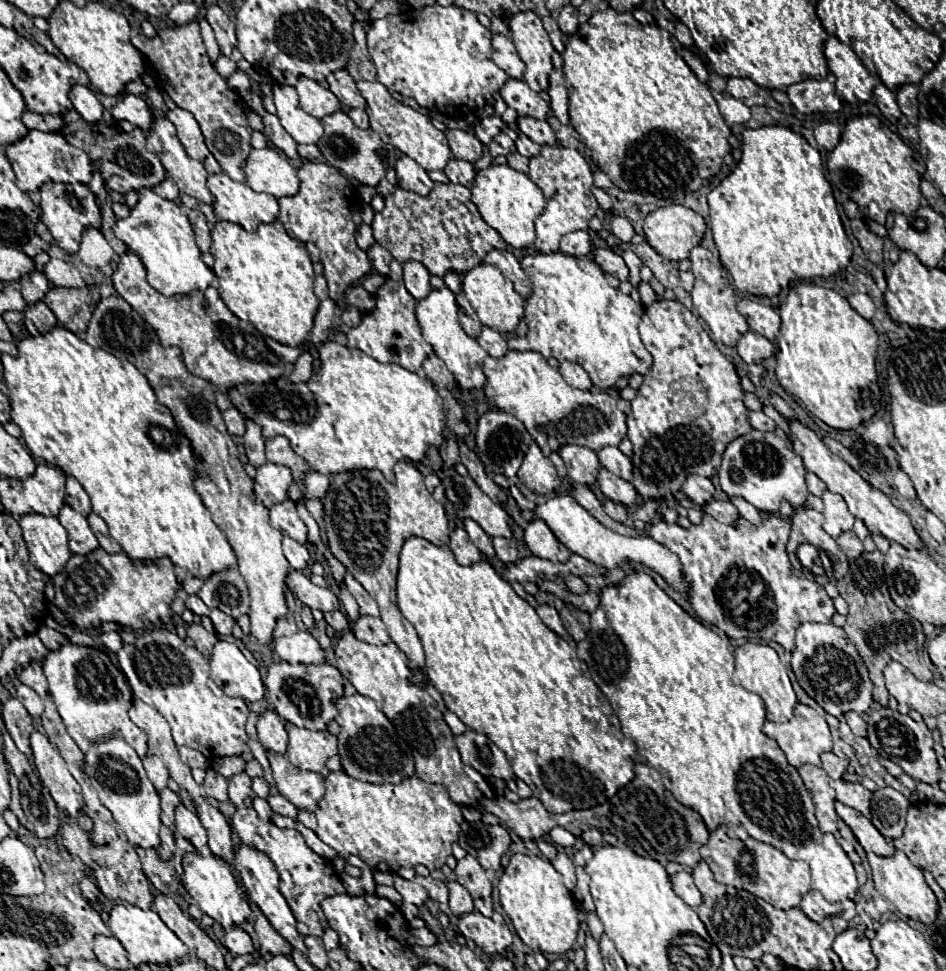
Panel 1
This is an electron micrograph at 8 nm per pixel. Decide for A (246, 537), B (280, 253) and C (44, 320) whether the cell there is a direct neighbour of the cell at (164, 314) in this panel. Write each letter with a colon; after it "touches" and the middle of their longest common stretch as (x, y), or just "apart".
A: touches (166, 345)
B: touches (251, 323)
C: apart

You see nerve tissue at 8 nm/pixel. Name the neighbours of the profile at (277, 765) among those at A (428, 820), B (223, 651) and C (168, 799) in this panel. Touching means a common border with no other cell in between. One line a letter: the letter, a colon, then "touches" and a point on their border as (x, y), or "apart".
A: touches (322, 797)
B: apart
C: apart

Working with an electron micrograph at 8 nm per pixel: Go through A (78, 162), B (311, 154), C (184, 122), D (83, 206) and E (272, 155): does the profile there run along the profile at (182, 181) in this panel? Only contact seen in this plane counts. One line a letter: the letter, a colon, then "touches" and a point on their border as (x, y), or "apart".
A: apart
B: apart
C: touches (180, 141)
D: apart
E: apart

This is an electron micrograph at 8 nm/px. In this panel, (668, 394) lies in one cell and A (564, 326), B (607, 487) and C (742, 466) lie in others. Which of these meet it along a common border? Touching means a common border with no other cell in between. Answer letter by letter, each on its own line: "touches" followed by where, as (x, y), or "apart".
A: touches (643, 343)
B: touches (635, 489)
C: touches (727, 445)

